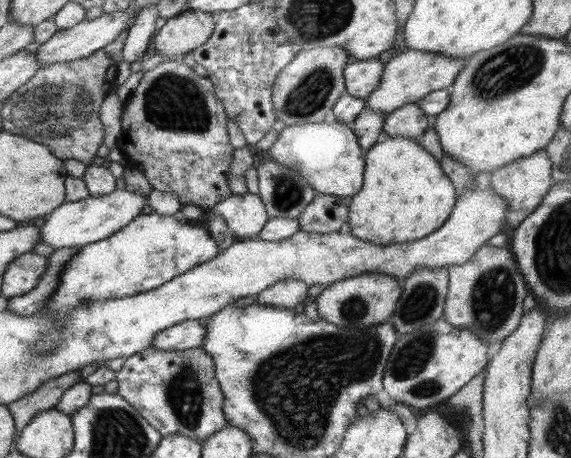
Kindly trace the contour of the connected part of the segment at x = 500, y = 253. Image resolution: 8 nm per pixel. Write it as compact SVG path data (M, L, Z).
M480 246L466 263L448 267L449 286L443 317L456 328L463 328L484 344L502 344L520 326L524 297L531 292L513 253L508 247Z

